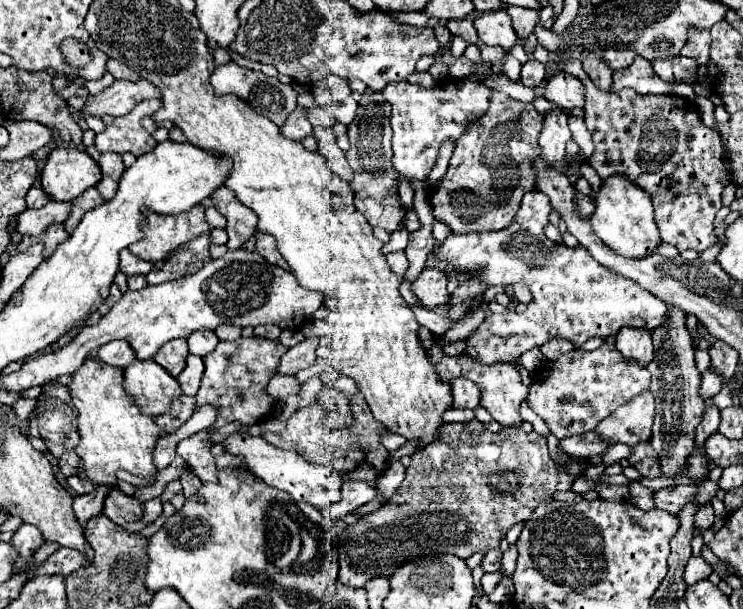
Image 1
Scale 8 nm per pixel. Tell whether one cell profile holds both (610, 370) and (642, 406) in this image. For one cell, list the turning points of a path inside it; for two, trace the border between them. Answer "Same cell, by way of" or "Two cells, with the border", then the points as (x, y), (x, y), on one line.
Two cells, with the border (593, 431), (600, 421), (617, 412), (619, 408), (629, 405), (637, 396), (641, 396), (642, 393), (649, 390)

